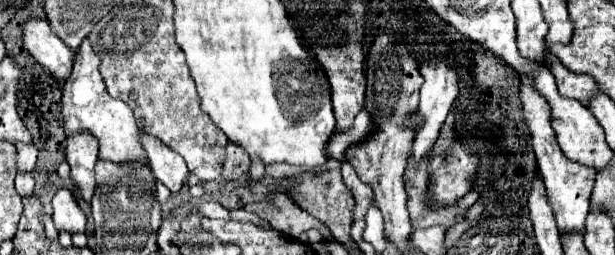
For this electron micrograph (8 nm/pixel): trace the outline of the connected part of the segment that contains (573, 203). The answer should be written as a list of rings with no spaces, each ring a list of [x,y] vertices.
[[[520,85],[520,99],[522,99],[522,107],[524,107],[524,117],[526,117],[526,125],[530,129],[530,137],[532,137],[532,147],[536,153],[536,161],[538,161],[538,169],[546,187],[546,195],[550,199],[550,205],[554,209],[556,215],[556,223],[558,223],[558,231],[562,237],[568,237],[572,233],[586,233],[586,217],[590,213],[590,205],[588,205],[588,197],[592,193],[592,185],[594,185],[594,177],[596,171],[588,165],[582,165],[578,161],[568,159],[558,141],[556,141],[556,133],[548,121],[548,105],[544,105],[544,99],[540,97],[540,93],[536,93],[536,89],[528,89],[528,85]]]

